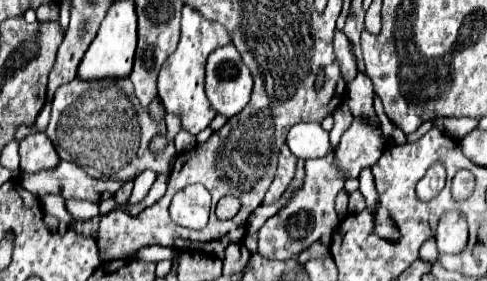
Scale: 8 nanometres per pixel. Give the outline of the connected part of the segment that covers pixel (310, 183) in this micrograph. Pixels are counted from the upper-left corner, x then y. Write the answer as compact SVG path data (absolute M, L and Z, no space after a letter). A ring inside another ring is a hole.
M333 152L329 154L329 156L325 156L325 158L317 158L317 160L307 160L307 164L305 164L305 178L303 178L303 186L301 188L297 188L293 194L291 194L291 198L289 198L289 204L287 206L283 206L275 216L271 216L261 228L259 228L259 240L257 240L257 252L261 254L261 256L265 256L265 258L275 258L275 260L289 260L289 258L293 258L293 256L297 256L301 250L305 250L305 248L309 248L313 242L317 242L321 236L331 236L333 234L333 230L337 228L337 224L339 224L339 216L337 216L337 212L335 212L335 196L337 196L337 192L343 188L343 174L337 170L337 168L333 168L333 164L331 164L331 156L333 156Z

